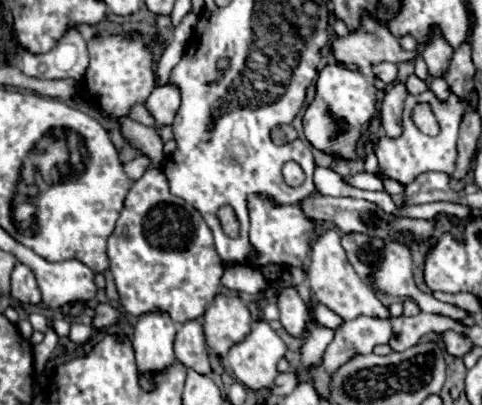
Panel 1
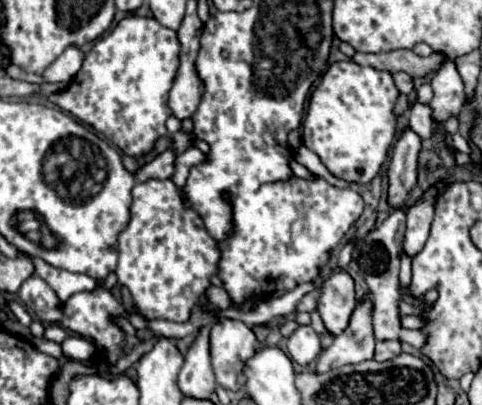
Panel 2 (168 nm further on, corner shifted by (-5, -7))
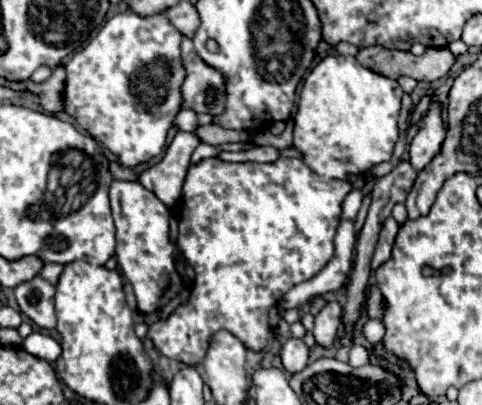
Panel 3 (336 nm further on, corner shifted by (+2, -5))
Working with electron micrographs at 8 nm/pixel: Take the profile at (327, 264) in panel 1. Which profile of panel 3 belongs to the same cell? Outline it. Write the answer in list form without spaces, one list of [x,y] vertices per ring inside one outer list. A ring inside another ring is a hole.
[[[328,303],[314,319],[312,335],[320,347],[332,347],[336,343],[338,327],[342,325],[342,307],[338,303]]]

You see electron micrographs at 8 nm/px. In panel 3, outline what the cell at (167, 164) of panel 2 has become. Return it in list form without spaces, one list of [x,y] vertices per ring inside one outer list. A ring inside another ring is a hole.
[[[178,131],[172,143],[166,147],[164,157],[140,175],[140,183],[148,191],[156,193],[166,207],[174,207],[180,201],[180,189],[190,165],[190,155],[198,145],[200,139],[194,131]]]

